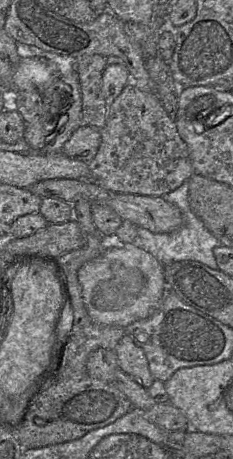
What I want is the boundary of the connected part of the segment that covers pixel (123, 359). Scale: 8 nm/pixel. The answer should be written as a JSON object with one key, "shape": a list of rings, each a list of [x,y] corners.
{"shape":[[[125,333],[115,348],[119,368],[144,388],[149,388],[154,378],[144,351],[131,336]]]}

